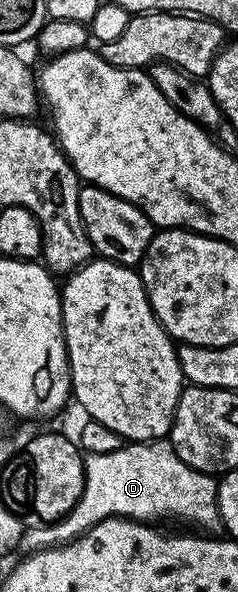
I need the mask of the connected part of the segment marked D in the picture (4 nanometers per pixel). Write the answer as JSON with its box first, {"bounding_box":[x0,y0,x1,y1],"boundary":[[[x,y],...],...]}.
{"bounding_box":[21,440,222,550],"boundary":[[[168,440],[127,443],[119,451],[107,455],[88,454],[84,463],[85,486],[79,503],[75,503],[66,517],[34,524],[34,529],[26,528],[21,537],[22,550],[65,545],[108,517],[127,517],[142,523],[156,522],[156,517],[178,517],[181,521],[202,525],[205,531],[222,528],[217,506],[218,478],[183,463]]]}

